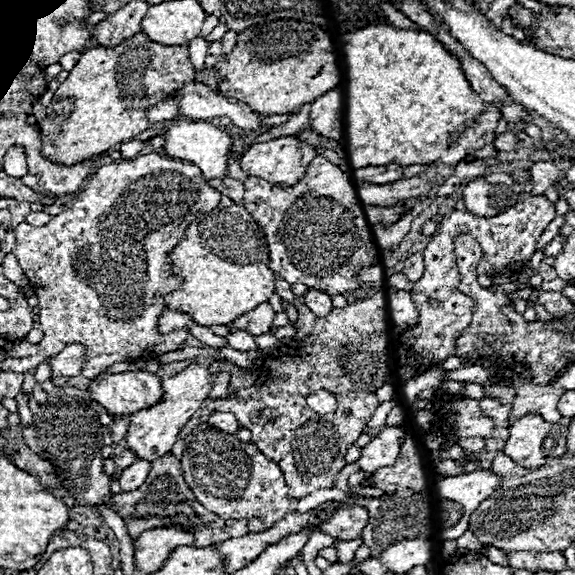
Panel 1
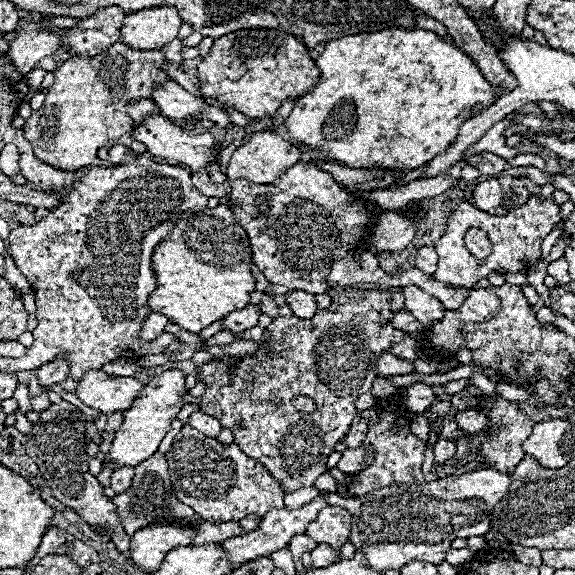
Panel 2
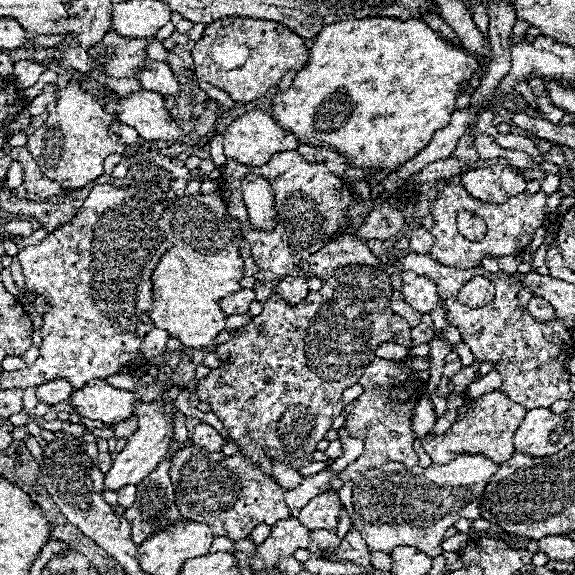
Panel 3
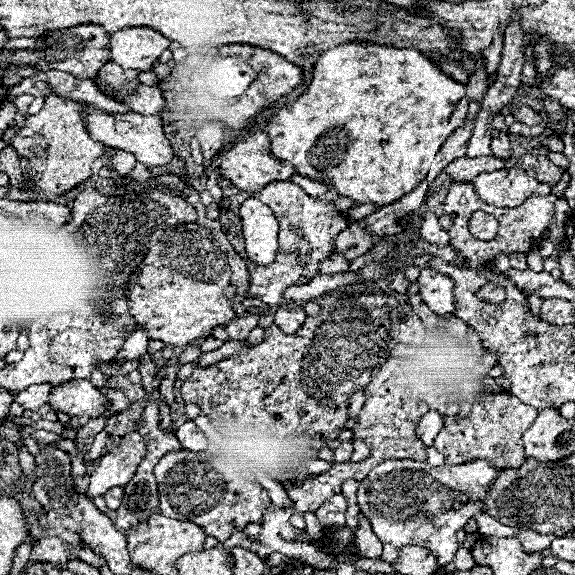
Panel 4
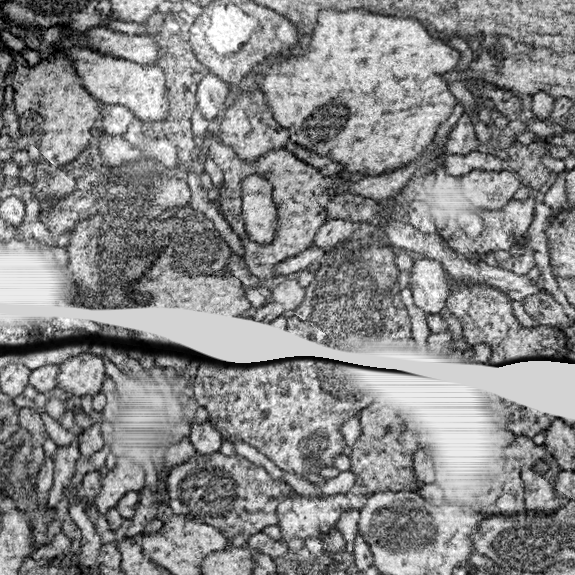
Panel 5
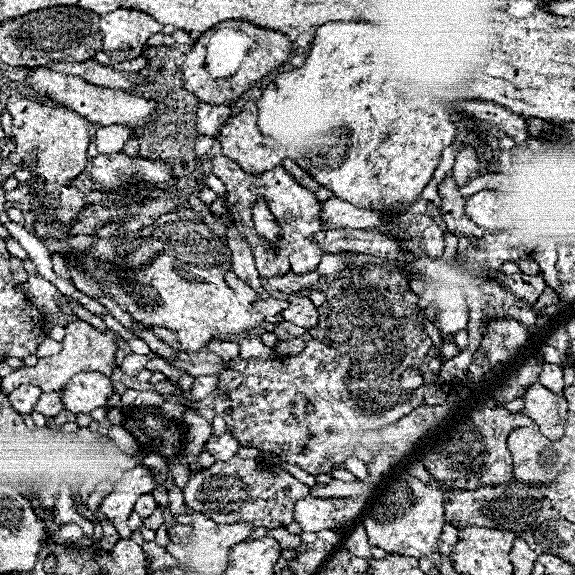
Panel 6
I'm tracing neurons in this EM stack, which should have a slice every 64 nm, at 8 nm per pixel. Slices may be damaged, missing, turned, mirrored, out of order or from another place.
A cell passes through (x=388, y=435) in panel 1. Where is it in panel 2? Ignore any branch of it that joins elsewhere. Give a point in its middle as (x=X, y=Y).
(x=353, y=461)

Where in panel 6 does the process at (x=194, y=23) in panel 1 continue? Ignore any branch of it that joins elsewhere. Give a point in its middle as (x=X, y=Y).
(x=125, y=31)

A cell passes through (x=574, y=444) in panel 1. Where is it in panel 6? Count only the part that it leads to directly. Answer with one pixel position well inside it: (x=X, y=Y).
(x=550, y=410)

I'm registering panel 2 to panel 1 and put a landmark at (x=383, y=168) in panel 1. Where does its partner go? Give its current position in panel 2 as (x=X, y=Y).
(x=395, y=166)

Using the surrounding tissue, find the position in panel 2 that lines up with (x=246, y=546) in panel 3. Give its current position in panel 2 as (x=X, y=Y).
(x=240, y=532)

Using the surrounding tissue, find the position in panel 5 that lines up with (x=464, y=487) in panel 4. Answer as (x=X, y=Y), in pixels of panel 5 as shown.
(x=463, y=526)

